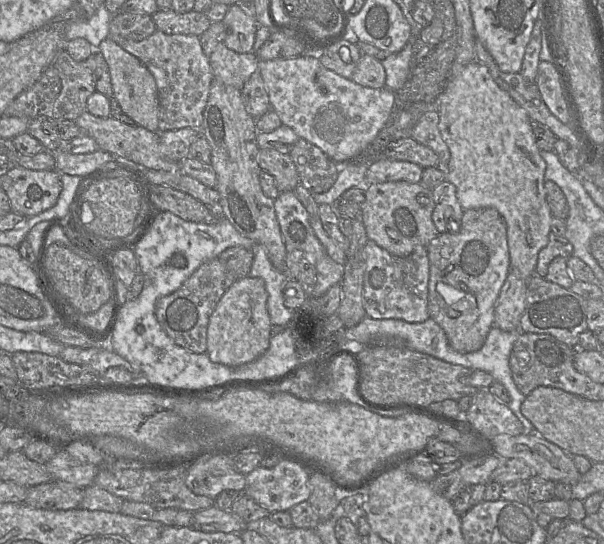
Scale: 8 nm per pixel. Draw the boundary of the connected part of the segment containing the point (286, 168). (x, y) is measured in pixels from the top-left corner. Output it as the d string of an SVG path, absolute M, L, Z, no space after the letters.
M260 149L258 163L262 170L274 177L279 192L294 191L300 183L297 168L289 154L276 149Z

